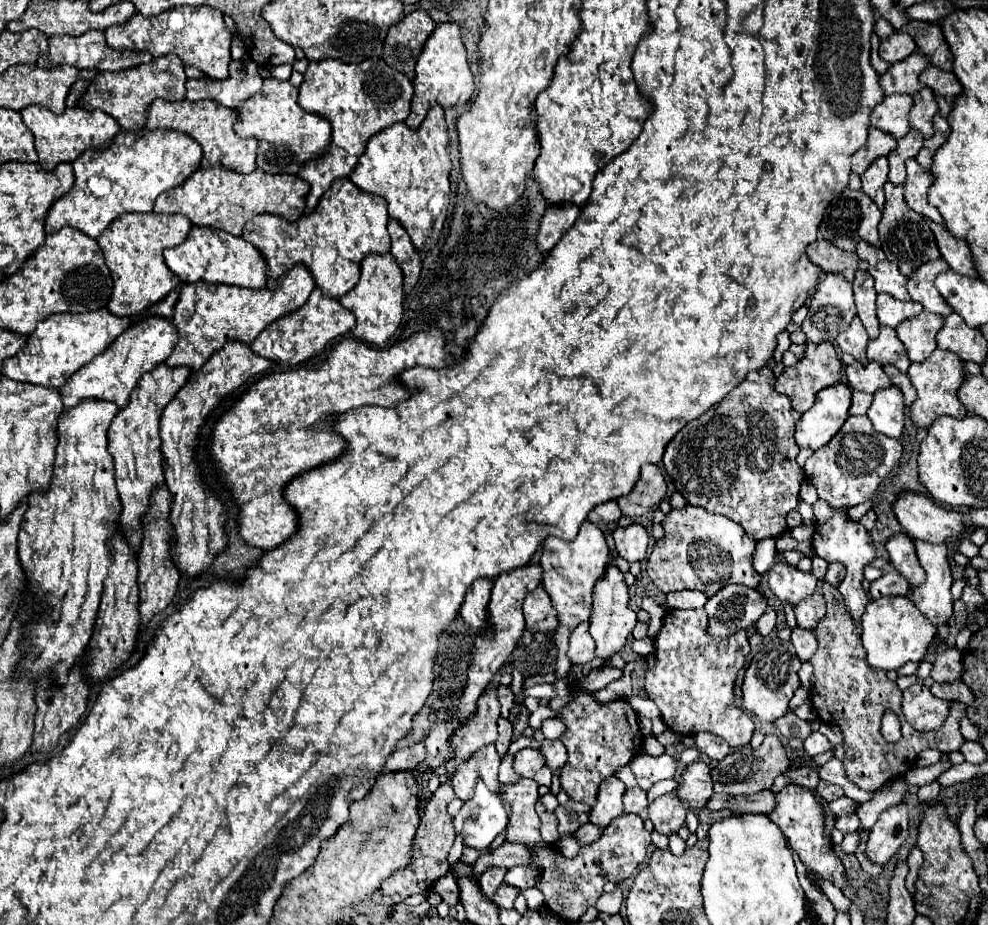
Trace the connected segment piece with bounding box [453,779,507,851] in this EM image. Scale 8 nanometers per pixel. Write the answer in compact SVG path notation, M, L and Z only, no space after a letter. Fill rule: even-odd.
M477 779L473 799L463 803L453 823L455 833L463 837L465 845L485 851L485 847L489 847L489 843L505 829L507 815L499 795L491 793L487 785Z

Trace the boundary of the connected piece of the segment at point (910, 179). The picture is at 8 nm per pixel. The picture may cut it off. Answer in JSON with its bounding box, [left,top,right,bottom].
[905,159,944,225]

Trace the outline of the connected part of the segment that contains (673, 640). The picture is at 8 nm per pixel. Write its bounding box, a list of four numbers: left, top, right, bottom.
[645,609,755,749]

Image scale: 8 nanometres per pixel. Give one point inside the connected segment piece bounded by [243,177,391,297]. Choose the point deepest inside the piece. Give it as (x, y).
(347, 224)

